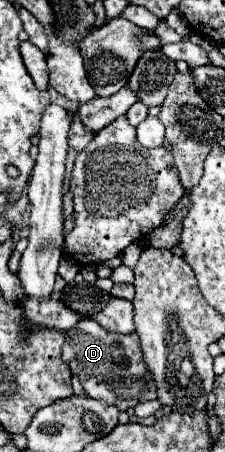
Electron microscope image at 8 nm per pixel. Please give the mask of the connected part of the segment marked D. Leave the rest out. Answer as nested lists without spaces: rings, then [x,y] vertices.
[[[82,319],[72,329],[66,331],[62,359],[70,365],[70,371],[78,375],[84,391],[90,397],[102,399],[118,407],[120,411],[156,399],[154,379],[146,367],[146,361],[142,359],[142,349],[136,333],[114,335],[104,331],[96,321]]]

